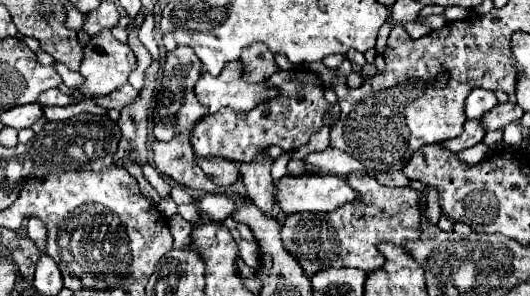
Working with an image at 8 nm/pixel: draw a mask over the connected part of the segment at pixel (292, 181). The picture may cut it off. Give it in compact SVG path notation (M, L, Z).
M287 175L277 187L277 201L285 215L299 211L329 213L339 209L339 205L345 205L355 199L359 199L359 193L347 185L345 177L339 175Z

